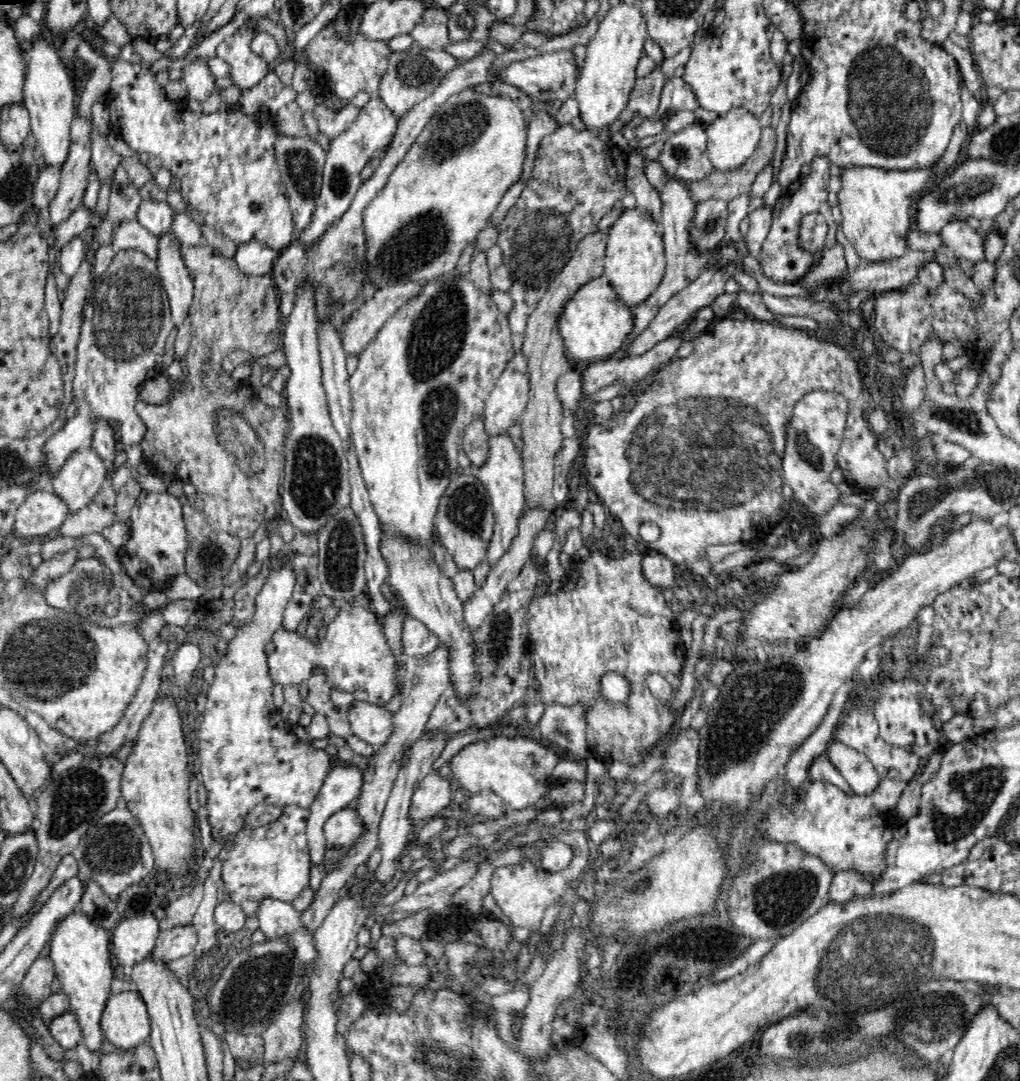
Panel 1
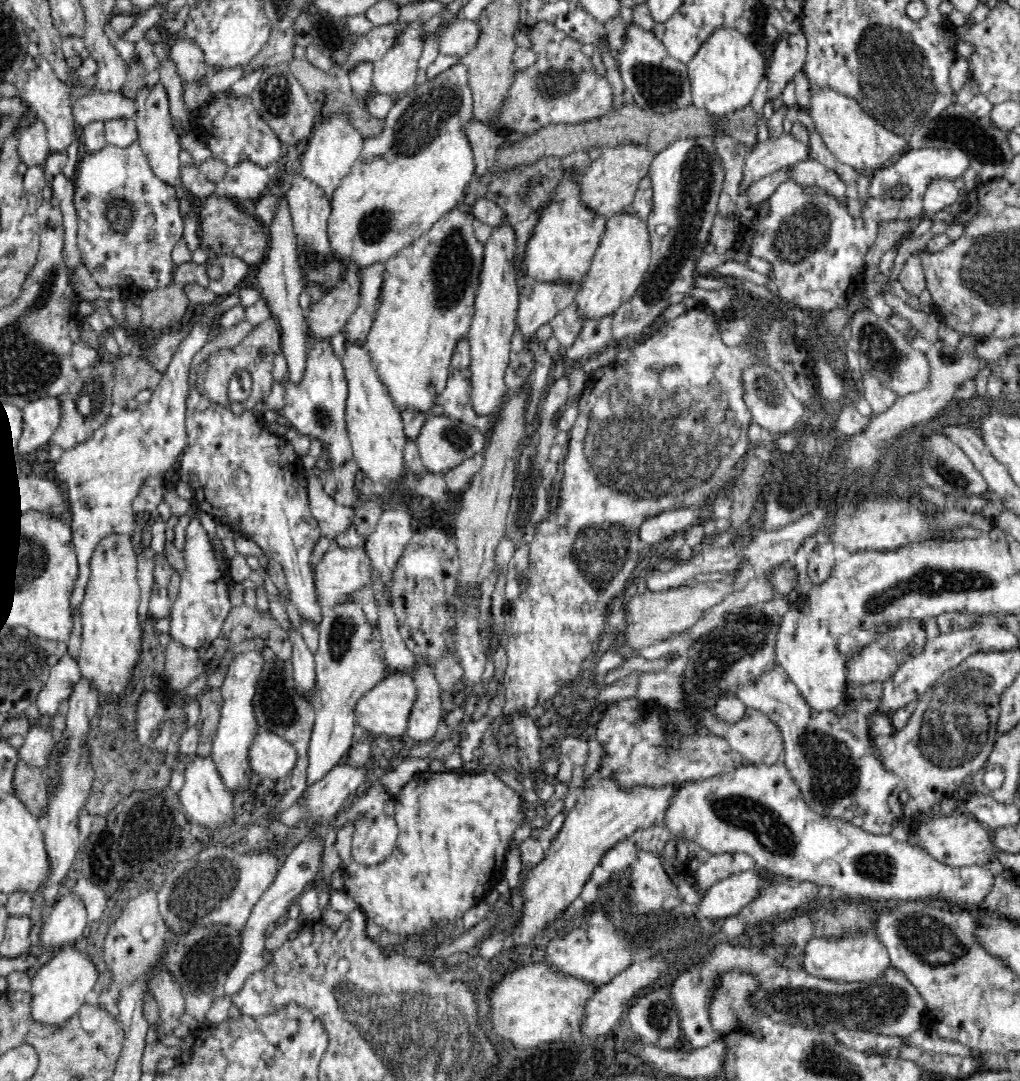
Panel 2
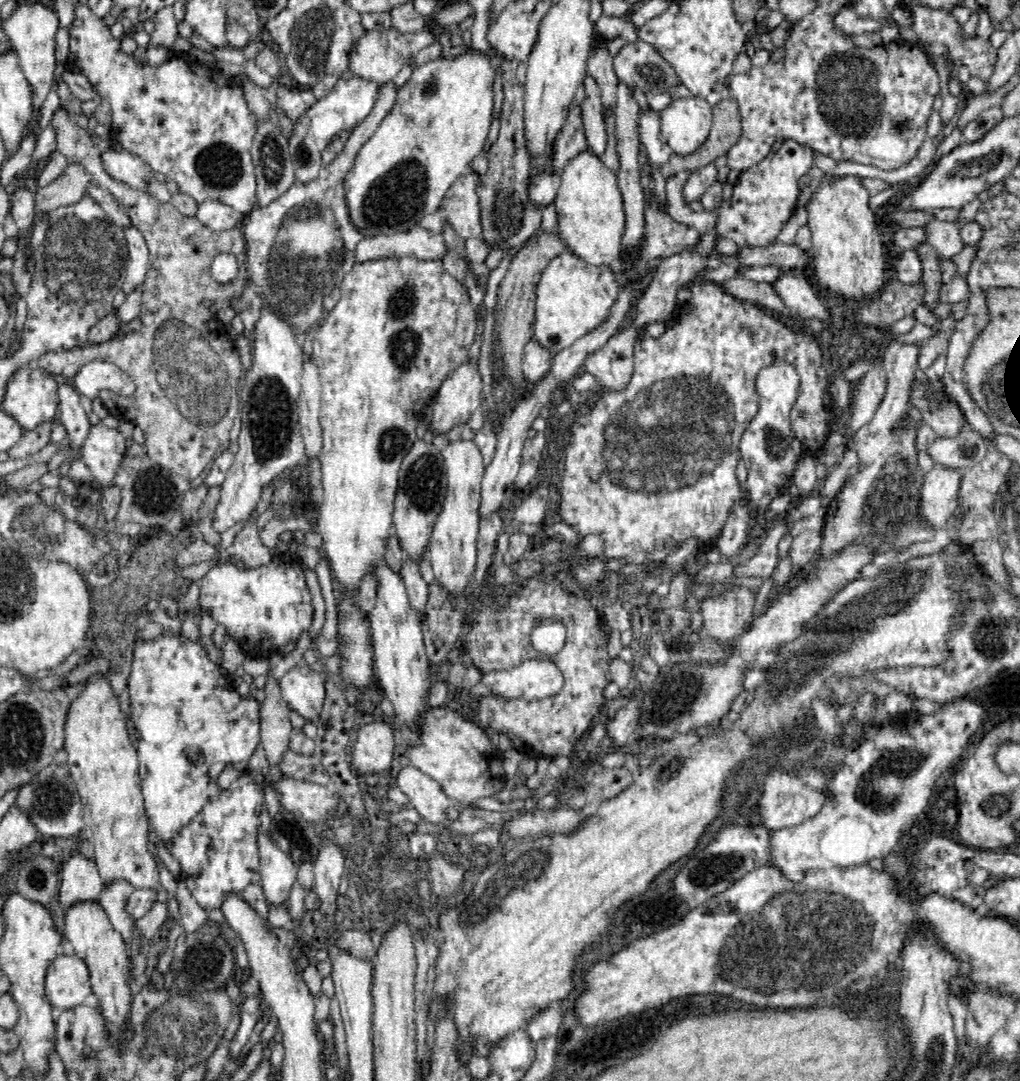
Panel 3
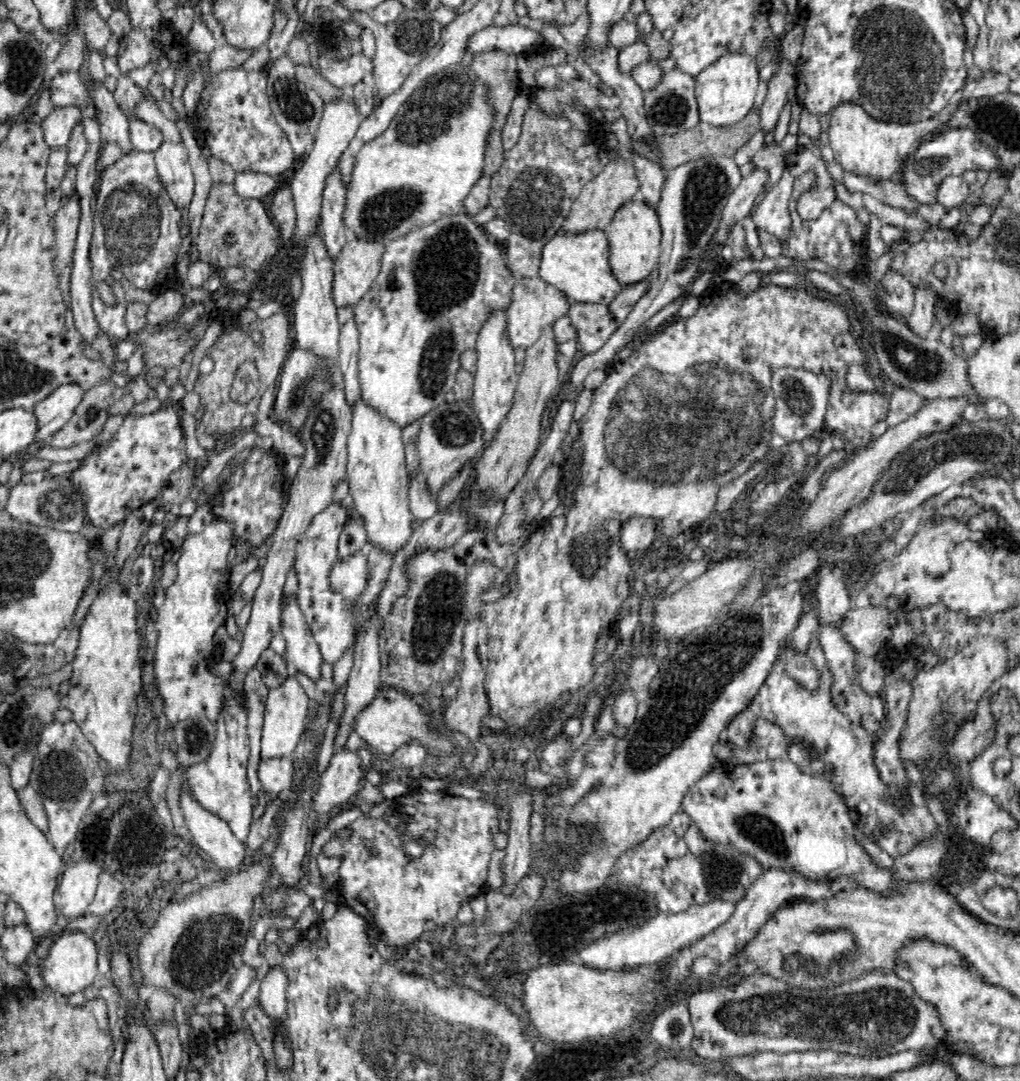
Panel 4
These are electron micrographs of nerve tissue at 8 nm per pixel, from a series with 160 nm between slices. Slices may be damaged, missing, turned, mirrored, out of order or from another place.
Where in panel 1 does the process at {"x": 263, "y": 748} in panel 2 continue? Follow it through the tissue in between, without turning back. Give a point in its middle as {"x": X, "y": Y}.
{"x": 344, "y": 830}

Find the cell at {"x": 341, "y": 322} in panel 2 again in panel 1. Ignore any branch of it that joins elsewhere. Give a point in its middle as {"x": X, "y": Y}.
{"x": 363, "y": 326}

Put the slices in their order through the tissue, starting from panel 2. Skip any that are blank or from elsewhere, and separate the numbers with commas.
2, 4, 1, 3

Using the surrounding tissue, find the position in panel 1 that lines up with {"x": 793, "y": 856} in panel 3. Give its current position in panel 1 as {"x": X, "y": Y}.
{"x": 864, "y": 874}

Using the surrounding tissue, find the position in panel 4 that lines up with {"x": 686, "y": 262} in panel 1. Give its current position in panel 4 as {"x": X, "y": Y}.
{"x": 686, "y": 224}

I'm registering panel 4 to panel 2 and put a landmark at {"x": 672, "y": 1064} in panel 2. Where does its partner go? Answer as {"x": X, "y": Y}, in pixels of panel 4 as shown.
{"x": 684, "y": 1076}

